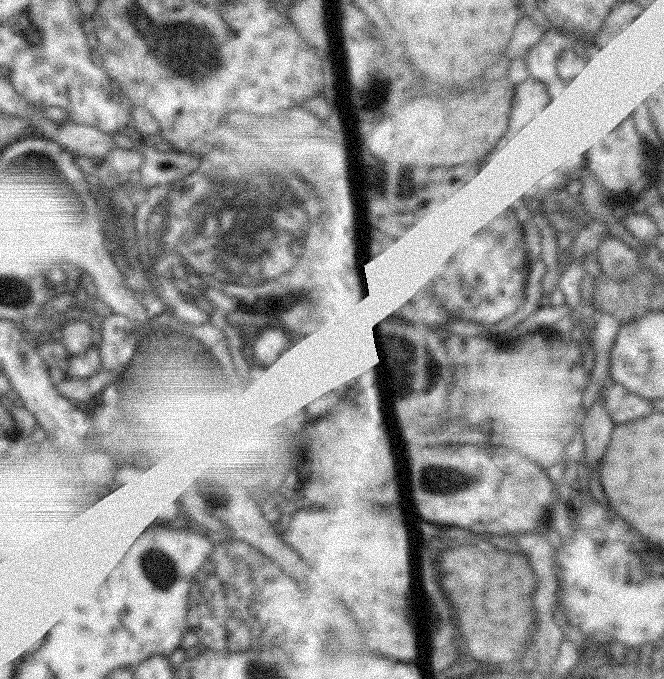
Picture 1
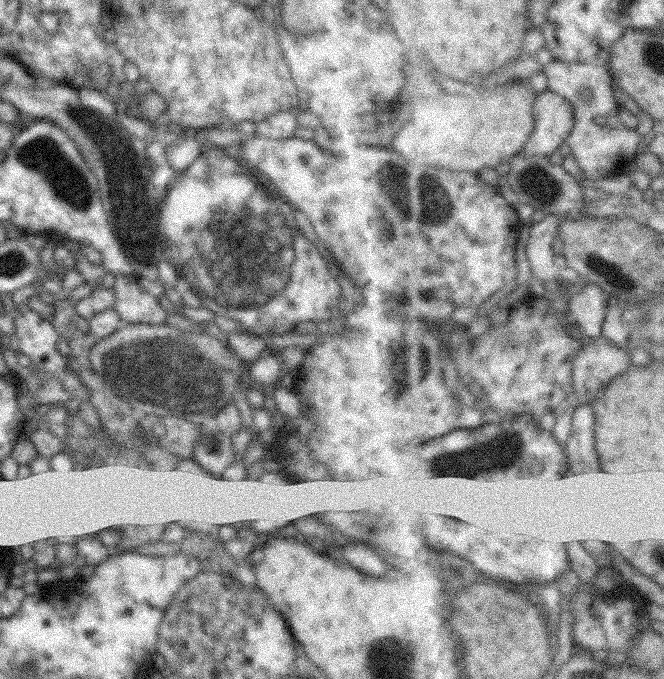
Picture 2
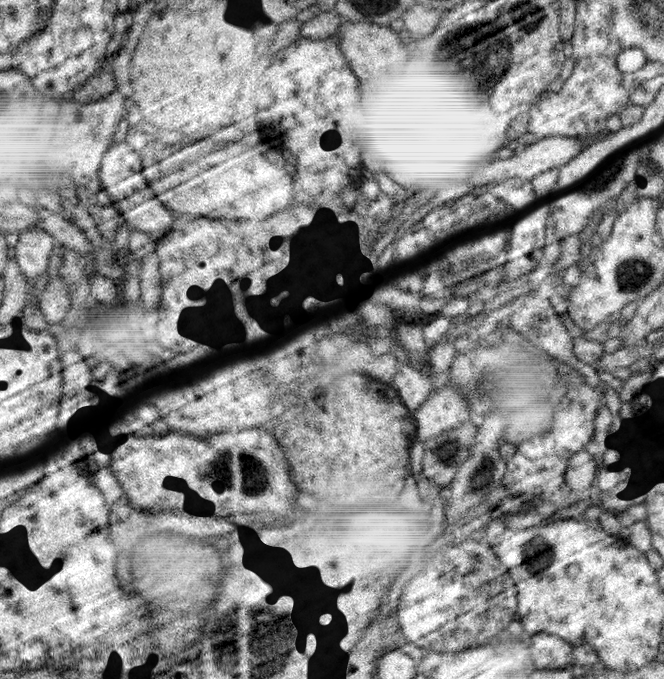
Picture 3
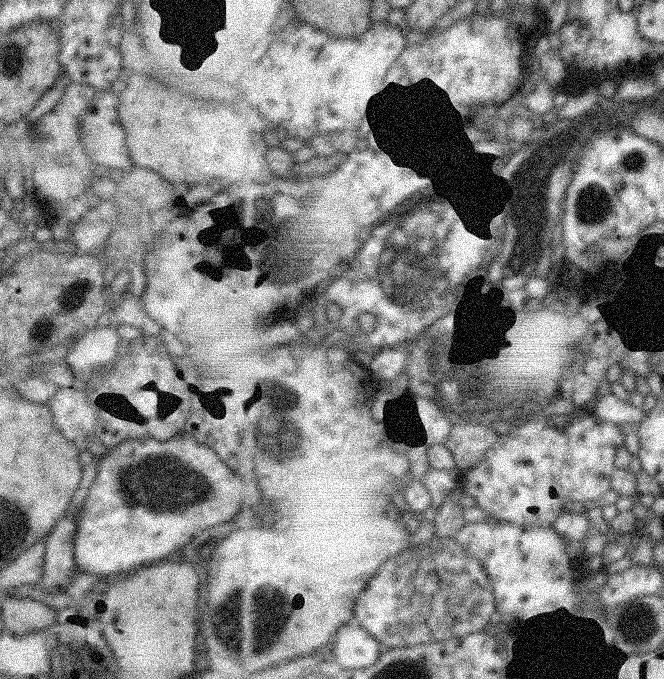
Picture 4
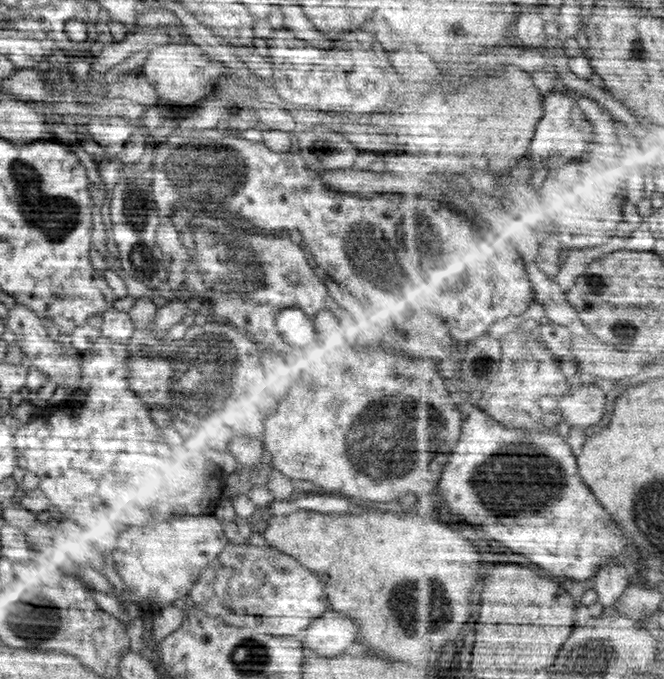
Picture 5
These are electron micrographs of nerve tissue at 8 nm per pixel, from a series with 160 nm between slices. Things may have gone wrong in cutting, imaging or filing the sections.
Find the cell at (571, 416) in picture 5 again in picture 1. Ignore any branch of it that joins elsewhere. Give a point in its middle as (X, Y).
(625, 407)

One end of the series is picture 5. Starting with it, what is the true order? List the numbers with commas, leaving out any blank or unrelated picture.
5, 4, 2, 1, 3

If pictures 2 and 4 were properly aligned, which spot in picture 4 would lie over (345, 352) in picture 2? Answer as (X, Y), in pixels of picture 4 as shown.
(321, 351)

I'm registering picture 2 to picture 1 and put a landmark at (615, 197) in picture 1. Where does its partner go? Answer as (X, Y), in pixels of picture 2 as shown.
(596, 169)

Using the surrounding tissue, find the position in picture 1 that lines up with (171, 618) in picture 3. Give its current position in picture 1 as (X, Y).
(482, 614)

